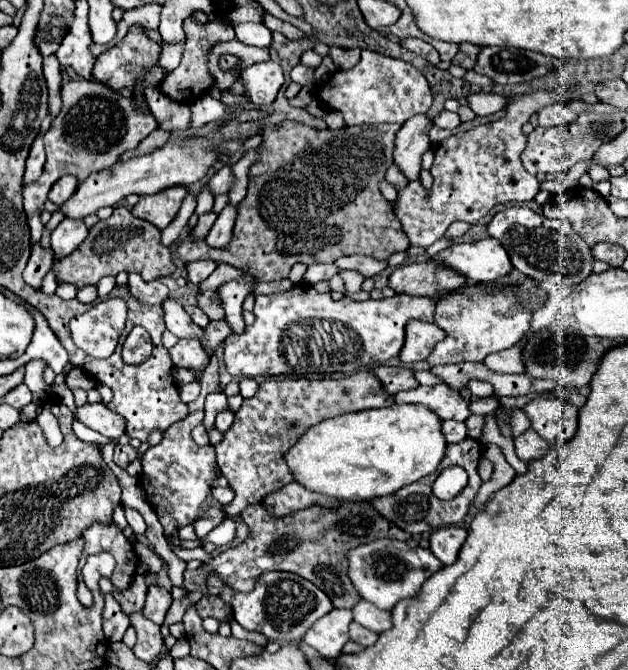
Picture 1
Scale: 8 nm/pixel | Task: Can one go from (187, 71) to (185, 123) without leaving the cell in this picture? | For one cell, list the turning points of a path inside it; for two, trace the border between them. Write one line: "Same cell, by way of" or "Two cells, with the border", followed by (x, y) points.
Two cells, with the border (156, 88), (165, 97), (168, 97), (169, 99), (176, 101), (177, 103), (181, 103), (181, 105), (190, 106)

